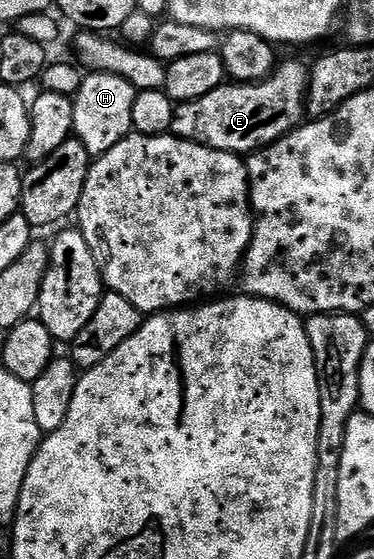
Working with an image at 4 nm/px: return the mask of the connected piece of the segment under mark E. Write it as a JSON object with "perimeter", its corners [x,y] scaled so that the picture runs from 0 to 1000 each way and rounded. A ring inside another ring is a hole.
{"perimeter":[[[770,109],[741,114],[727,125],[727,136],[706,145],[660,148],[602,148],[583,154],[561,170],[540,170],[540,177],[484,181],[465,199],[465,220],[457,236],[492,252],[516,252],[532,259],[556,259],[564,267],[671,277],[690,267],[727,259],[767,238],[783,238],[818,209],[818,175],[824,172],[824,143],[829,123],[802,109]]]}

